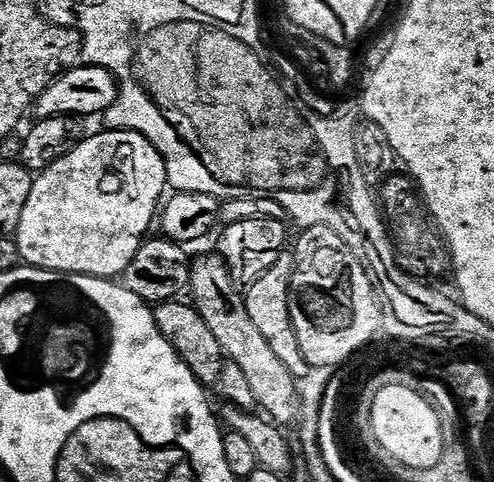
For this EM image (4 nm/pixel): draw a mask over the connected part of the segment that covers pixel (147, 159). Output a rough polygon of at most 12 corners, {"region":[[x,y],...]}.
{"region":[[138,132],[34,176],[29,267],[118,278],[168,192]]}

